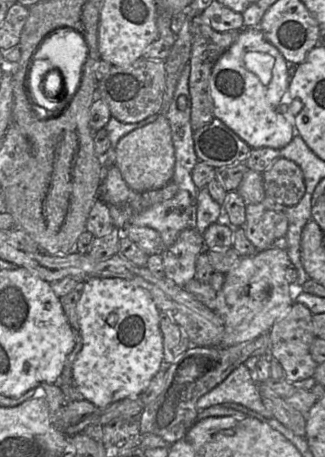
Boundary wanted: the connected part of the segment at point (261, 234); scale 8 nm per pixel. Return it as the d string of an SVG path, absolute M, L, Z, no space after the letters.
M262 203L248 204L245 207L245 217L245 235L257 251L283 246L288 228L284 212L269 210Z

